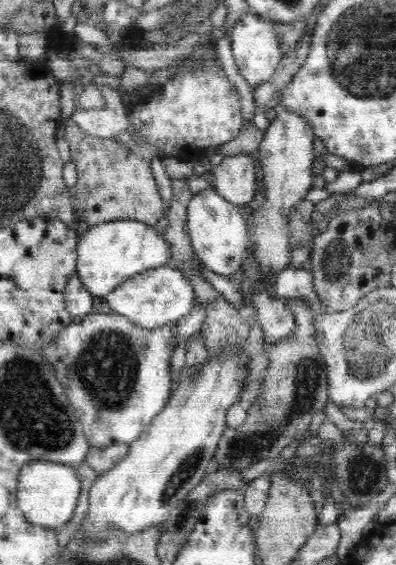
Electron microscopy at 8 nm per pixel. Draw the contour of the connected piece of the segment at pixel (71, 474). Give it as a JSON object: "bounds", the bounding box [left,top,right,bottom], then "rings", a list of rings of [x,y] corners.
{"bounds":[16,461,81,530],"rings":[[[30,461],[19,473],[16,505],[29,523],[54,530],[55,527],[71,521],[79,493],[81,493],[81,478],[76,466],[52,461]]]}

